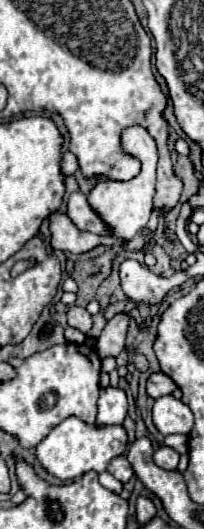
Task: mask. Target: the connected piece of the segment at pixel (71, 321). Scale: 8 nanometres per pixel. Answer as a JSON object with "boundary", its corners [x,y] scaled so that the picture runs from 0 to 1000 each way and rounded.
{"boundary":[[[338,580],[338,588],[328,588],[328,614],[338,618],[368,618],[368,622],[387,622],[387,626],[407,626],[407,629],[426,629],[436,622],[446,622],[446,614],[456,614],[456,603],[446,603],[446,595],[426,592],[426,584],[407,584],[407,580]]]}

